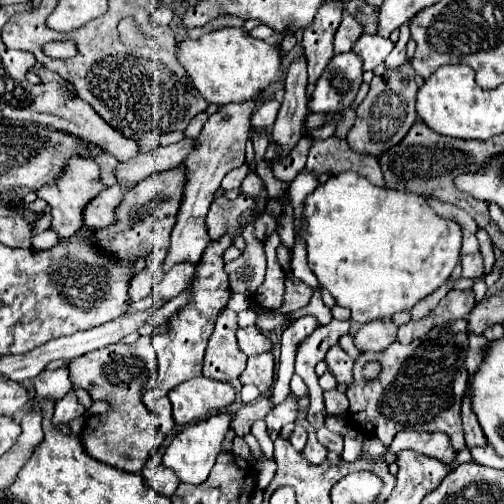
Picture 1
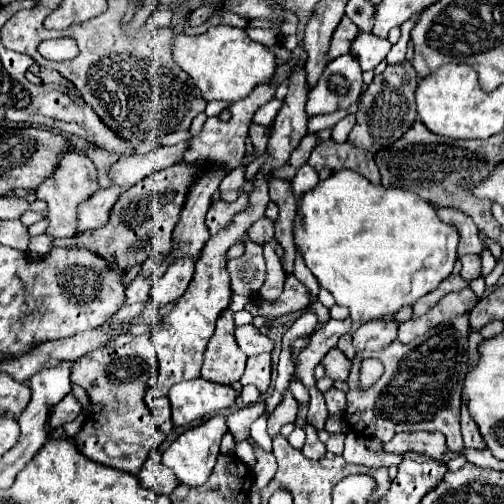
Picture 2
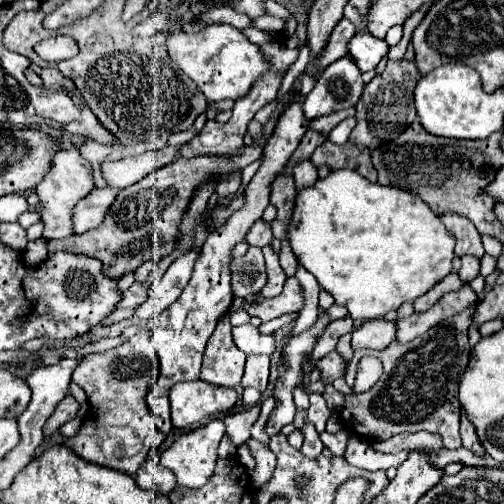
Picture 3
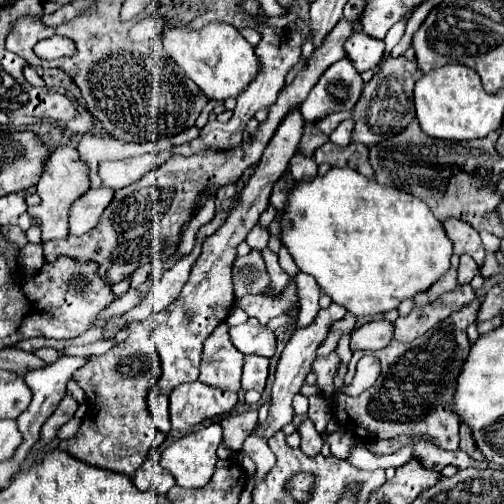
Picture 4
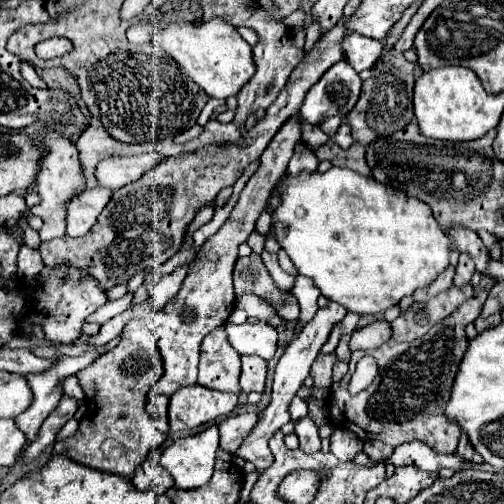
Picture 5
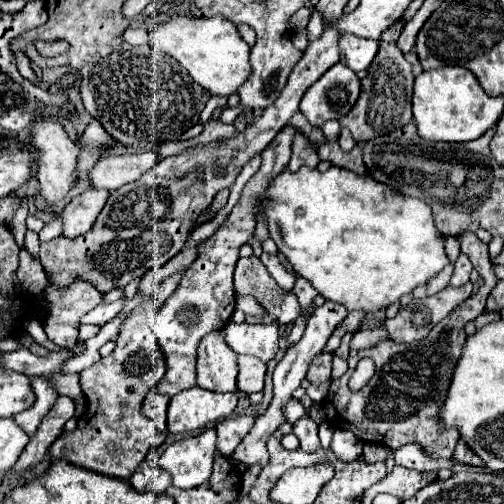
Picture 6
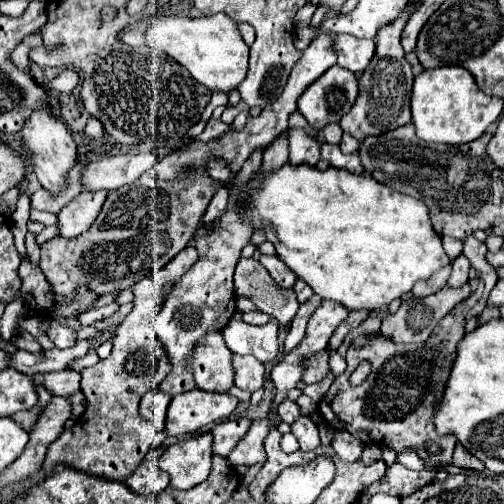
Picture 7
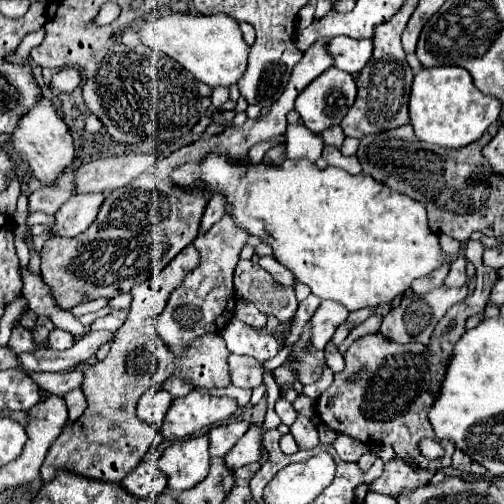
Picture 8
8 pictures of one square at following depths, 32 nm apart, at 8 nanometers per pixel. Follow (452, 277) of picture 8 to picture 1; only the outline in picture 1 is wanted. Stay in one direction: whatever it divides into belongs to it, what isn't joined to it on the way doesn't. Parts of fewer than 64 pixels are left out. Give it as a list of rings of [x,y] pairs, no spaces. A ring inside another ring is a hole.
[[[476,252],[476,254],[466,254],[462,256],[462,276],[464,278],[480,278],[484,274],[484,266],[482,266],[482,254]]]

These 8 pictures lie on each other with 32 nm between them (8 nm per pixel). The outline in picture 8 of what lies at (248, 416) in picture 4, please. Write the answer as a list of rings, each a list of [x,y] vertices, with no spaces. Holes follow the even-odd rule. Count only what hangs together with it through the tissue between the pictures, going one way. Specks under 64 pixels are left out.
[[[234,420],[222,426],[214,426],[208,430],[208,452],[210,456],[226,456],[230,448],[240,440],[248,430],[248,422]]]

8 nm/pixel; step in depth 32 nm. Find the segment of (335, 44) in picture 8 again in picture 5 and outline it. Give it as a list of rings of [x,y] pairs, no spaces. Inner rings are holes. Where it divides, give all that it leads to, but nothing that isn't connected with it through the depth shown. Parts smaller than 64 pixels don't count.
[[[346,34],[342,40],[342,52],[344,52],[344,60],[356,70],[370,70],[374,66],[374,62],[380,56],[380,50],[384,48],[384,44],[380,40],[372,40],[372,38],[364,38],[360,34]]]

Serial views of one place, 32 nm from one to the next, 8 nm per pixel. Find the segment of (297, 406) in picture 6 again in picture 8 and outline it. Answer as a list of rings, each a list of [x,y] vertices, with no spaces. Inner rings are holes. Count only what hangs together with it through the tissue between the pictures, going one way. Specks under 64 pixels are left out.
[[[278,400],[278,408],[274,408],[276,410],[276,414],[278,414],[278,418],[282,420],[282,424],[286,424],[286,426],[290,426],[294,420],[296,420],[296,412],[294,412],[294,408],[292,408],[292,404],[290,402],[286,402],[286,400]]]

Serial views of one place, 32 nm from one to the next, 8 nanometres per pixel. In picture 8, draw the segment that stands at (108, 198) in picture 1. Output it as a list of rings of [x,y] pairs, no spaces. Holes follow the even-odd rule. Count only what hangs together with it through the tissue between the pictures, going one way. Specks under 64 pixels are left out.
[[[102,192],[74,194],[54,214],[54,224],[50,226],[52,234],[54,236],[78,236],[96,220],[96,214],[102,202],[104,202]]]

